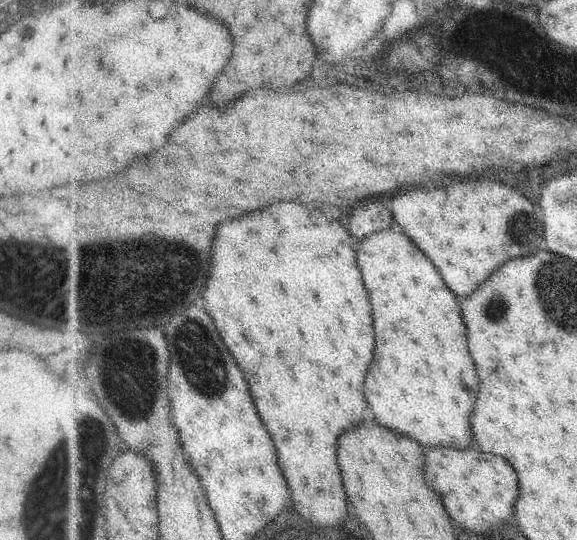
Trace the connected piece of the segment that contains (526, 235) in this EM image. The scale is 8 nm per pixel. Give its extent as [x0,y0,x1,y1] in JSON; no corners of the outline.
[392,180,544,298]

